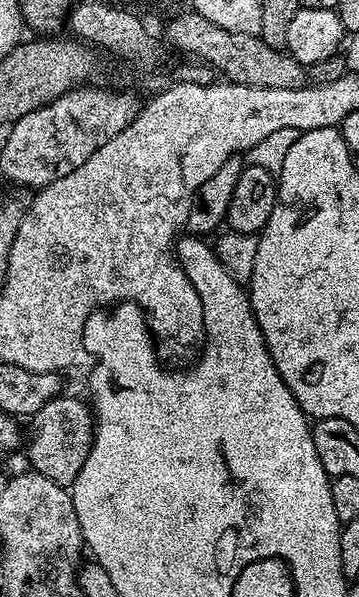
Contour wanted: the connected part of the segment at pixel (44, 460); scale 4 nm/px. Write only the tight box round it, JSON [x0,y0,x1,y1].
[27,394,95,488]

